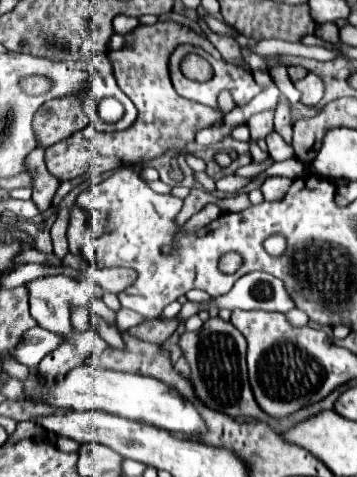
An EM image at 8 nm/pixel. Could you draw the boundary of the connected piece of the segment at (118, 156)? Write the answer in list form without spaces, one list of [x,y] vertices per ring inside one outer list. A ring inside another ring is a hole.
[[[158,21],[156,25],[138,25],[136,29],[124,35],[124,41],[126,41],[124,47],[118,51],[108,51],[108,57],[114,69],[114,79],[118,81],[118,87],[136,105],[138,117],[134,125],[130,125],[130,129],[112,133],[100,133],[94,129],[94,125],[86,125],[86,129],[80,129],[68,139],[46,149],[46,167],[60,181],[70,181],[86,173],[92,177],[100,177],[120,167],[132,167],[152,161],[172,147],[184,147],[186,143],[194,141],[196,129],[210,127],[214,121],[222,119],[218,111],[208,109],[206,105],[194,101],[186,101],[184,97],[178,97],[168,75],[168,59],[174,47],[182,43],[202,47],[216,59],[222,59],[222,55],[210,41],[198,37],[192,29],[178,25],[174,21]]]

